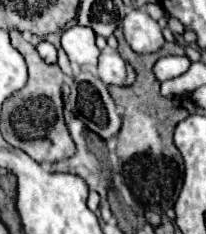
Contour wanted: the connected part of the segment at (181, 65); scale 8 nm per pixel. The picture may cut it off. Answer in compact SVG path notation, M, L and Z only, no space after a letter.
M182 55L182 57L162 57L154 65L154 75L156 75L158 81L168 81L168 79L184 75L188 71L188 67L190 67L190 59L186 55Z

